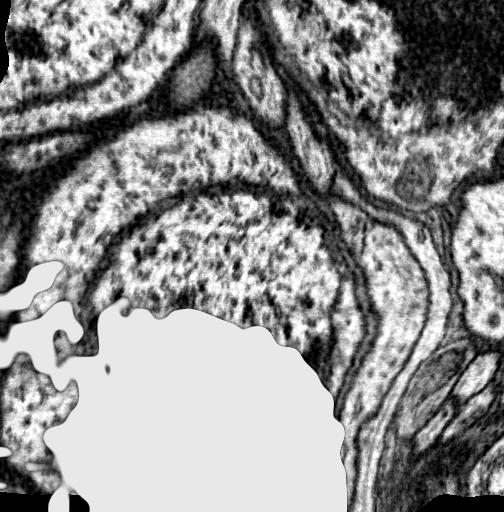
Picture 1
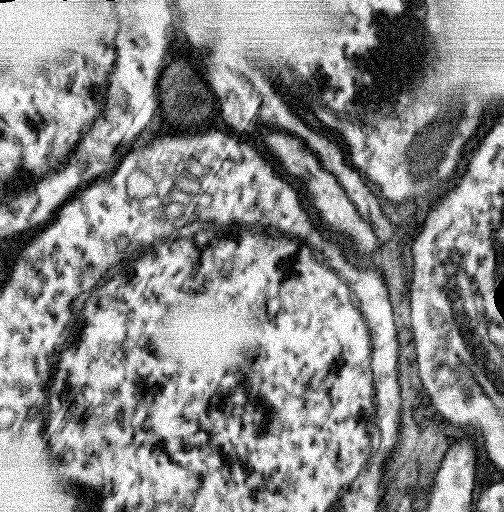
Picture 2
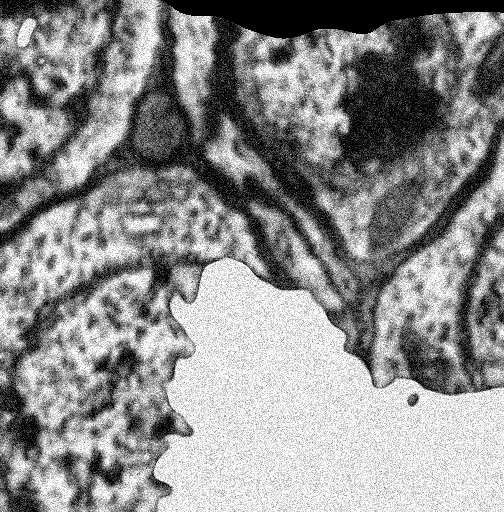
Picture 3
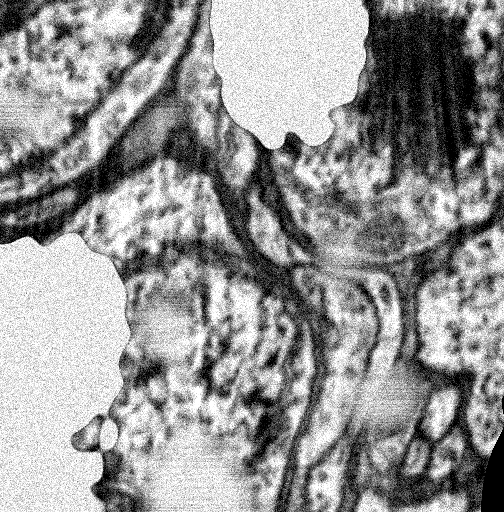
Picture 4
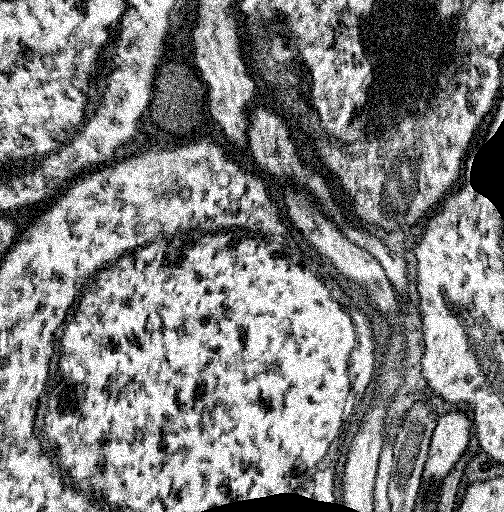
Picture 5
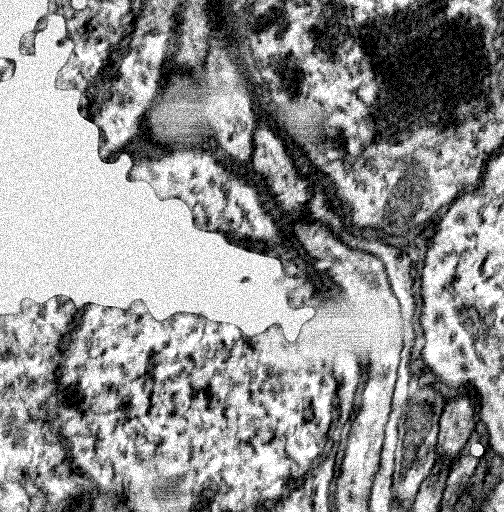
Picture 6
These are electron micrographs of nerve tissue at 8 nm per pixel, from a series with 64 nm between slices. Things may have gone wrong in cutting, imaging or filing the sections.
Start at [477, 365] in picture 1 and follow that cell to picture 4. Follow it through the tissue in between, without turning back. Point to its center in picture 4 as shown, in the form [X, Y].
[438, 418]

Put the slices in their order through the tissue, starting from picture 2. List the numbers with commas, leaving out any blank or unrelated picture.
2, 3, 5, 6, 1, 4

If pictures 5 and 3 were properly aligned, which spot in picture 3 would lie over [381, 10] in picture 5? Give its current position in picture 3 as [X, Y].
[365, 69]

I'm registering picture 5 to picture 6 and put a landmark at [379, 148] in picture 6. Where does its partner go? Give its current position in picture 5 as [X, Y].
[369, 147]

